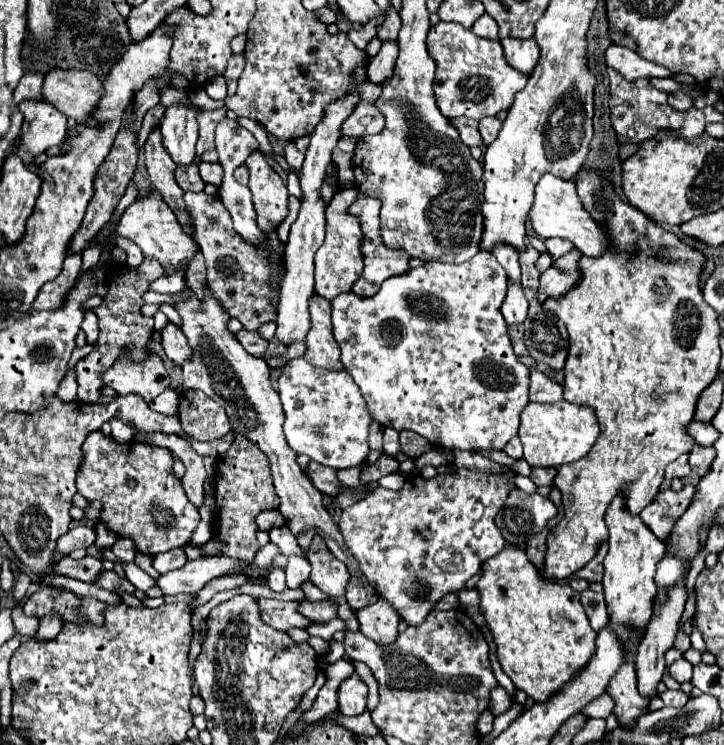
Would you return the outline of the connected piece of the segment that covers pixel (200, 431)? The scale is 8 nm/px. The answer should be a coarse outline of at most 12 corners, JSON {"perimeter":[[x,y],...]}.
{"perimeter":[[200,390],[182,392],[178,414],[196,440],[230,432],[224,408]]}

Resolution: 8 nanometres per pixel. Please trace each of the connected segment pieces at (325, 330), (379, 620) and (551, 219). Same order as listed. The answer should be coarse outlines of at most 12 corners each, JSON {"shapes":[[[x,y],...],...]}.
{"shapes":[[[312,296],[312,326],[303,357],[326,370],[342,370],[332,338],[330,300]],[[388,602],[360,610],[360,632],[378,646],[396,642],[400,620]],[[544,174],[530,210],[540,238],[588,258],[610,246],[572,182]]]}

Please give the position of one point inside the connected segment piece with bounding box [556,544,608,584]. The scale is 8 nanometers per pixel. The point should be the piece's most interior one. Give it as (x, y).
(592, 572)

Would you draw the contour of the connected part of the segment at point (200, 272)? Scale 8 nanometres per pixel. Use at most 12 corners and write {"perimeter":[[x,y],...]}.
{"perimeter":[[198,250],[188,262],[186,284],[204,300],[206,266]]}

